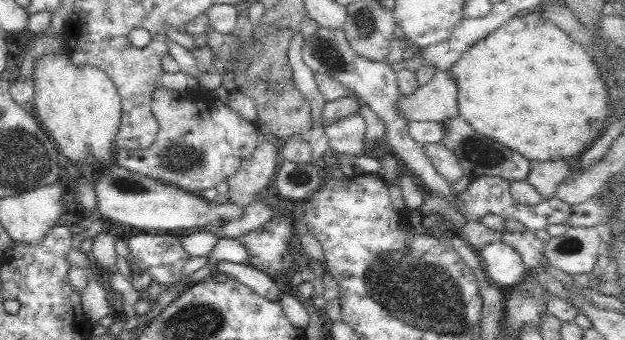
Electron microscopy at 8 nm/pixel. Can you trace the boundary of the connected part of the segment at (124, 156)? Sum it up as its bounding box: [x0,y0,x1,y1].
[114,85,260,193]

